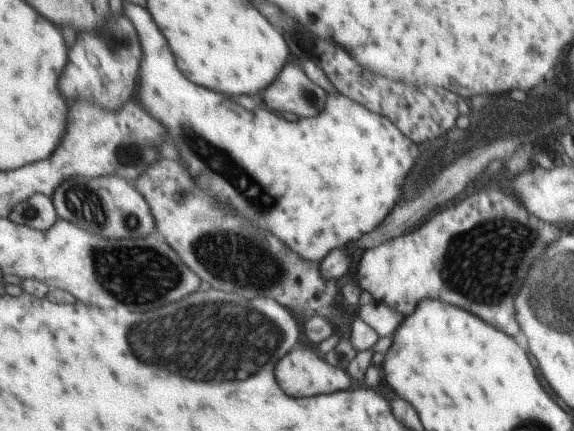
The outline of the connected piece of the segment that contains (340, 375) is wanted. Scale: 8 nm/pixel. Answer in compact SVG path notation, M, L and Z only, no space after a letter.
M299 346L279 358L277 381L285 385L285 393L289 393L289 397L311 397L351 387L345 371L327 365L313 351Z

